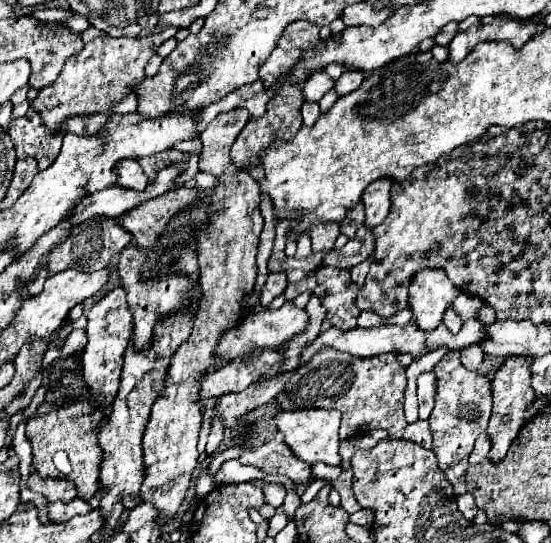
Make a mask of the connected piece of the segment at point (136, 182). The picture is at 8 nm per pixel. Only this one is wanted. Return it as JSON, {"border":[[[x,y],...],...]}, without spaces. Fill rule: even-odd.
{"border":[[[121,160],[117,164],[117,172],[119,172],[117,184],[125,186],[125,188],[133,188],[133,190],[145,190],[147,178],[137,160]]]}

